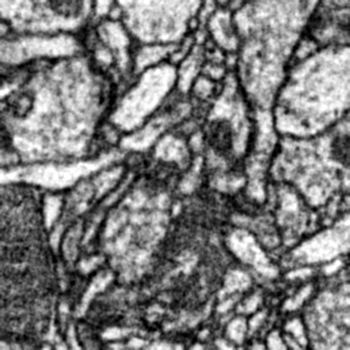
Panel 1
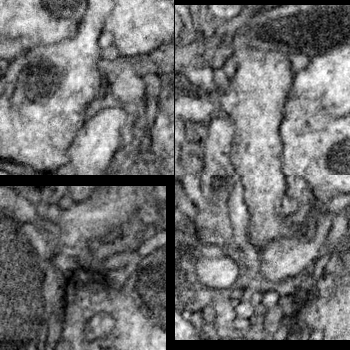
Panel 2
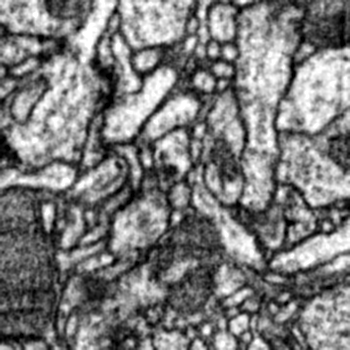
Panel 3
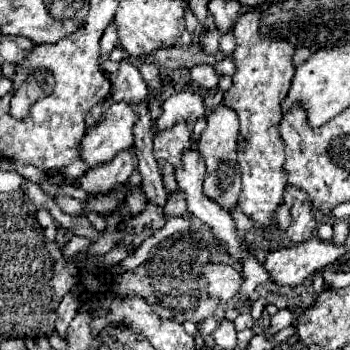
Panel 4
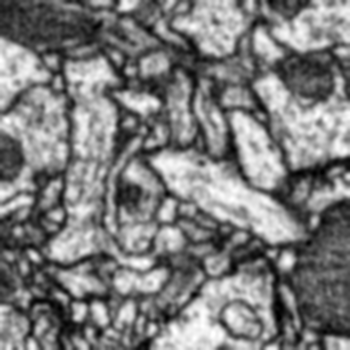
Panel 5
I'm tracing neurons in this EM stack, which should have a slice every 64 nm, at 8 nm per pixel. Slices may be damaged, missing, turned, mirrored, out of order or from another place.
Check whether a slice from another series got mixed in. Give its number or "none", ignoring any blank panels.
none

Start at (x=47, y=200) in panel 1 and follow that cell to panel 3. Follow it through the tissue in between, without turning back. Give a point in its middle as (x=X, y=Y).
(x=48, y=210)

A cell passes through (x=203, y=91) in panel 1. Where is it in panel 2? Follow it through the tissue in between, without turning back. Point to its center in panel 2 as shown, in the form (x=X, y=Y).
(x=201, y=77)

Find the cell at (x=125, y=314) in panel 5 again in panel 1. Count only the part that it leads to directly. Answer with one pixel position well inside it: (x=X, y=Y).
(x=223, y=345)

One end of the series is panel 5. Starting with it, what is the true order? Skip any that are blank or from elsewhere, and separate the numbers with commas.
5, 2, 4, 3, 1

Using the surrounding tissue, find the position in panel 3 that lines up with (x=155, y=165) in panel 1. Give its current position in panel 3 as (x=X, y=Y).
(x=155, y=165)

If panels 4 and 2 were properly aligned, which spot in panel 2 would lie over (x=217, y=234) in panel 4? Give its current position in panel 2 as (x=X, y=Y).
(x=216, y=224)

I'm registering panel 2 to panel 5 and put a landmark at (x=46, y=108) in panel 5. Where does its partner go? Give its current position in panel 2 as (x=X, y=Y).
(x=302, y=113)

